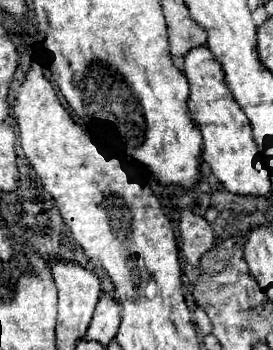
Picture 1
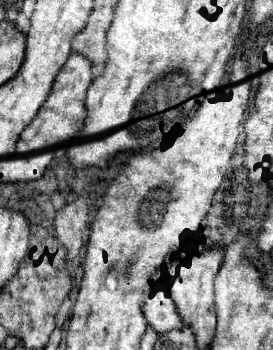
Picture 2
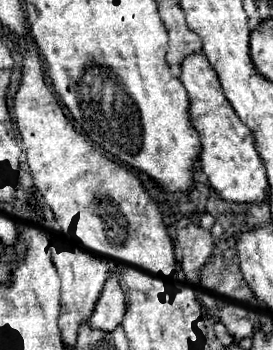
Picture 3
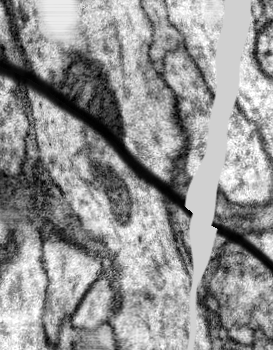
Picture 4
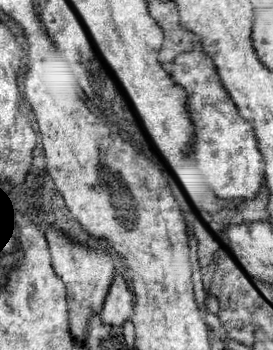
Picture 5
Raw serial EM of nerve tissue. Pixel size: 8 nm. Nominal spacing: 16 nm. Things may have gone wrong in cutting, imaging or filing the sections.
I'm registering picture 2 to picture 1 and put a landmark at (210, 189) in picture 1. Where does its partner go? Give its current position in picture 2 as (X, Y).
(55, 176)

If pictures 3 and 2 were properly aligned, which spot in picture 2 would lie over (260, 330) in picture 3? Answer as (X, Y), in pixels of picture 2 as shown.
(18, 342)

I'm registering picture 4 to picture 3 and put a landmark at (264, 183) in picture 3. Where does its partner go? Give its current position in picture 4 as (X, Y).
(271, 185)

